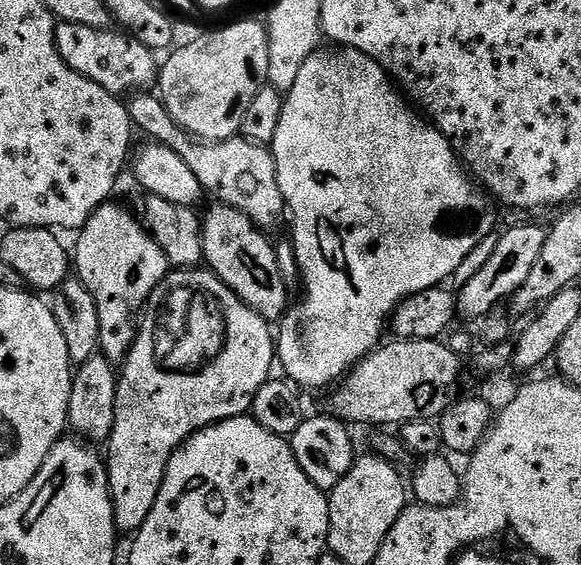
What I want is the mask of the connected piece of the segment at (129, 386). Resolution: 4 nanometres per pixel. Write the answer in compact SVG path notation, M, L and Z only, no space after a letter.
M182 268L173 270L166 275L165 279L155 286L155 290L150 294L149 301L143 309L143 315L139 320L137 337L131 346L129 355L125 357L119 368L117 382L117 397L115 398L114 426L107 439L107 467L109 470L109 489L113 499L113 513L117 523L118 533L136 534L147 522L147 514L151 514L151 506L155 506L155 498L159 498L159 490L163 486L163 478L171 458L175 454L178 446L194 436L199 430L203 430L212 424L218 424L224 420L230 420L236 416L246 415L252 409L255 394L259 394L261 387L271 379L272 368L275 368L275 332L270 321L264 320L251 306L247 306L241 301L228 286L223 283L212 271L201 268Z

